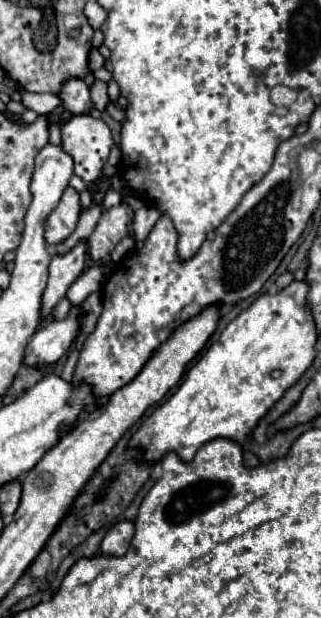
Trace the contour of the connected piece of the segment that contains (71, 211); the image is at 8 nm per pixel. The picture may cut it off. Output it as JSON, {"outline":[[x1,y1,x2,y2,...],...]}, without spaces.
{"outline":[[68,187,64,191,58,207,46,219,46,241,50,247,64,241,76,229,80,213,82,213,80,195,74,187]]}

